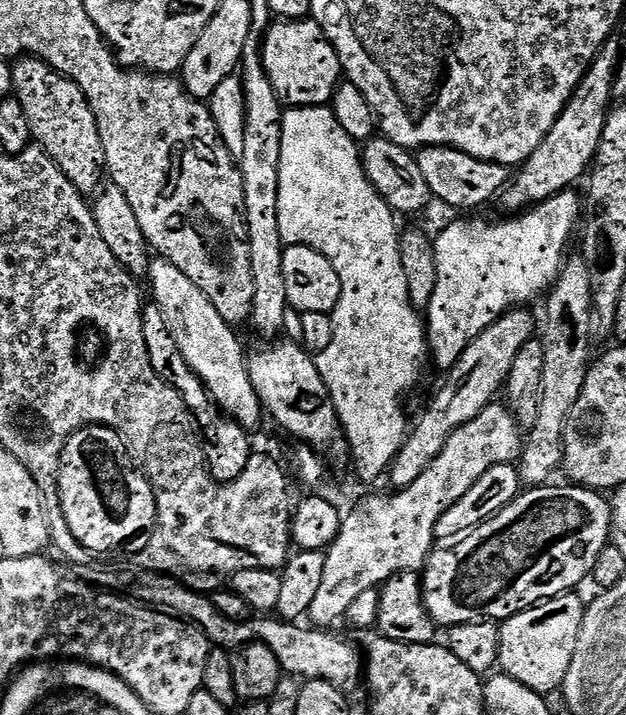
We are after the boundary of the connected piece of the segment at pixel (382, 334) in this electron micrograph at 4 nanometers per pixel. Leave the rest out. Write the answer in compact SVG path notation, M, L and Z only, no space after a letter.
M292 106L283 113L282 119L280 121L280 129L282 130L282 142L280 143L280 165L278 166L278 204L277 204L277 224L278 230L280 231L280 239L285 245L291 246L294 244L304 244L307 248L313 248L318 250L328 261L334 266L334 270L338 274L340 279L340 297L336 303L336 308L331 312L332 318L332 341L330 346L326 346L326 350L322 350L315 357L316 365L318 370L322 374L322 378L326 382L326 390L330 394L330 398L334 402L336 407L336 413L340 416L340 427L346 437L346 440L360 440L360 444L364 444L364 440L368 440L368 444L372 444L372 432L376 432L376 420L380 420L380 416L384 416L384 404L388 404L388 400L392 400L392 372L396 372L396 360L400 360L400 352L404 352L404 344L412 344L412 340L420 340L424 334L426 334L426 324L422 319L421 313L417 308L412 305L410 294L408 293L407 288L407 278L406 274L403 273L402 268L402 258L399 256L399 244L400 244L400 235L401 233L396 230L396 220L397 217L394 215L391 206L387 204L384 199L381 198L379 194L374 190L374 186L369 182L368 175L364 173L364 164L362 161L362 152L358 147L357 141L354 141L350 138L350 134L346 134L346 130L342 130L342 126L338 126L338 118L334 118L331 107L328 106L317 106L315 108L302 108L299 106Z

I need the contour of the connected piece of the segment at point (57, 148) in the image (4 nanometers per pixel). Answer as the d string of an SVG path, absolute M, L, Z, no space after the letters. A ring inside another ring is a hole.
M20 58L11 65L13 76L14 99L20 103L26 116L26 122L32 131L32 140L48 153L48 159L53 160L66 174L66 178L74 185L77 193L95 193L101 185L102 161L104 150L100 146L100 131L96 125L96 119L92 113L92 107L84 98L84 91L73 80L61 72L55 72L42 60L35 58Z

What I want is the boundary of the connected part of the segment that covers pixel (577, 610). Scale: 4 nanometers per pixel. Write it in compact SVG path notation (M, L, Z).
M575 591L565 592L562 596L555 596L549 600L543 600L540 604L535 604L532 608L527 608L524 612L510 617L499 625L500 630L500 652L499 667L503 675L513 676L518 682L522 682L530 690L541 694L549 694L563 685L566 674L572 665L576 643L580 637L580 627L584 621L585 601L580 601L576 597Z

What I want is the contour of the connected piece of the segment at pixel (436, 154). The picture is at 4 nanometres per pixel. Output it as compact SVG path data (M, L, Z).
M422 148L414 157L433 197L452 208L476 208L490 198L495 199L510 183L509 165L474 160L457 148Z

